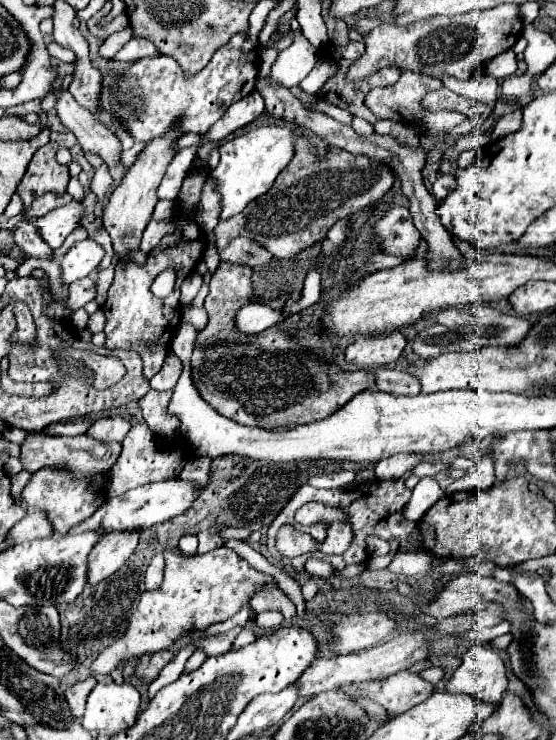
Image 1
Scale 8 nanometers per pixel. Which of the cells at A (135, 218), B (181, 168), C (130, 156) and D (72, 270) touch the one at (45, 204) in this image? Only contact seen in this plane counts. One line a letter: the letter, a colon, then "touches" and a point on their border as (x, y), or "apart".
A: apart
B: apart
C: apart
D: apart

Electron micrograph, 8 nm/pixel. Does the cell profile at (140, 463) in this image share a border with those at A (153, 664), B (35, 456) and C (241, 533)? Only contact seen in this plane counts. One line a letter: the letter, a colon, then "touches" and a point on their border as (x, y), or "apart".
A: apart
B: touches (116, 460)
C: apart

